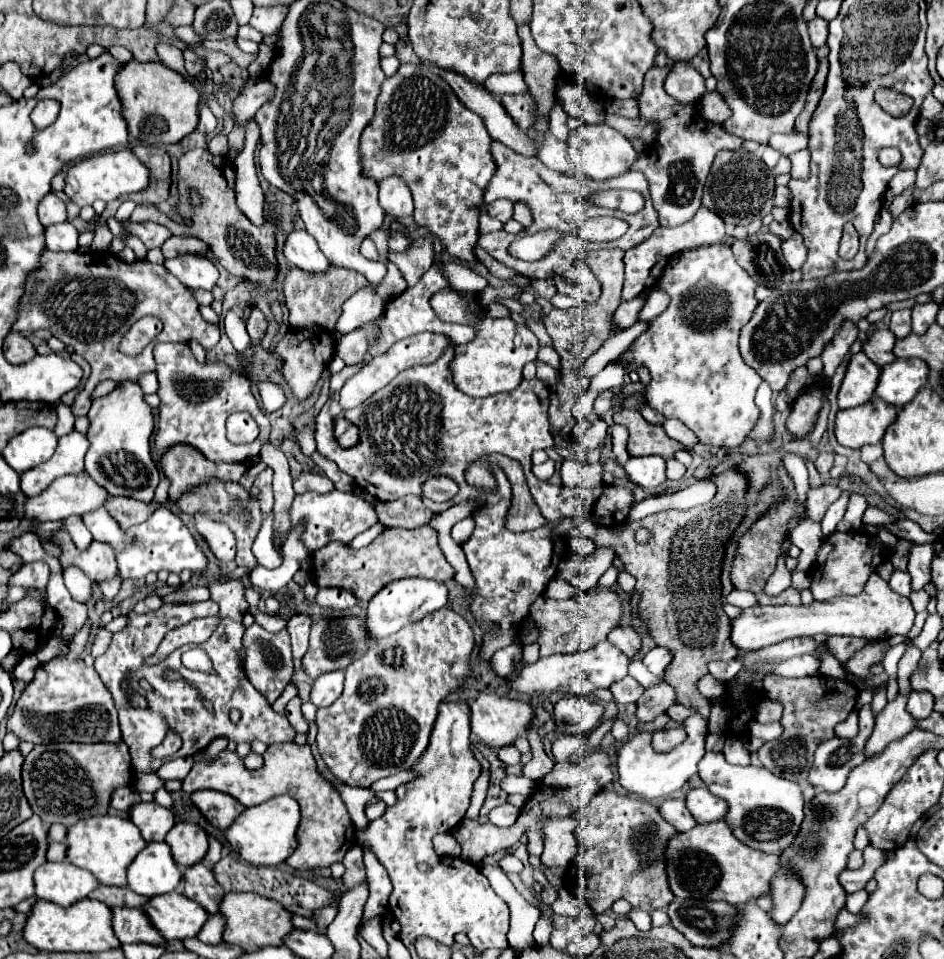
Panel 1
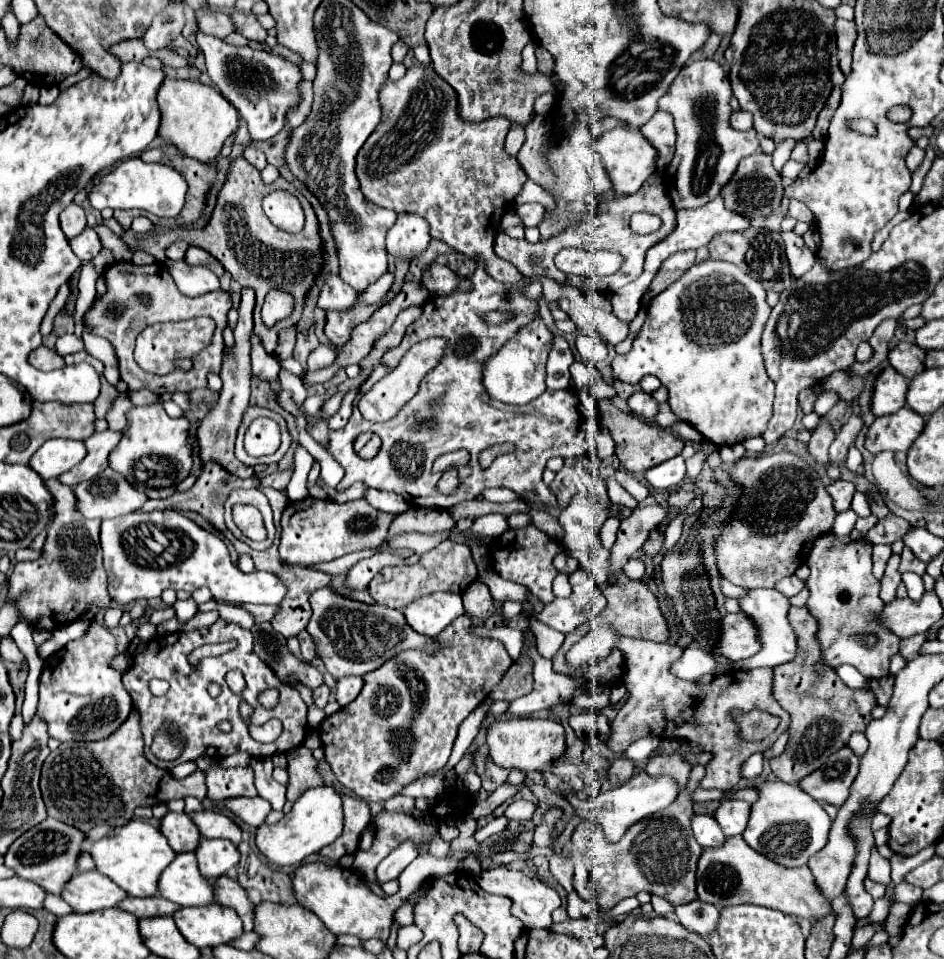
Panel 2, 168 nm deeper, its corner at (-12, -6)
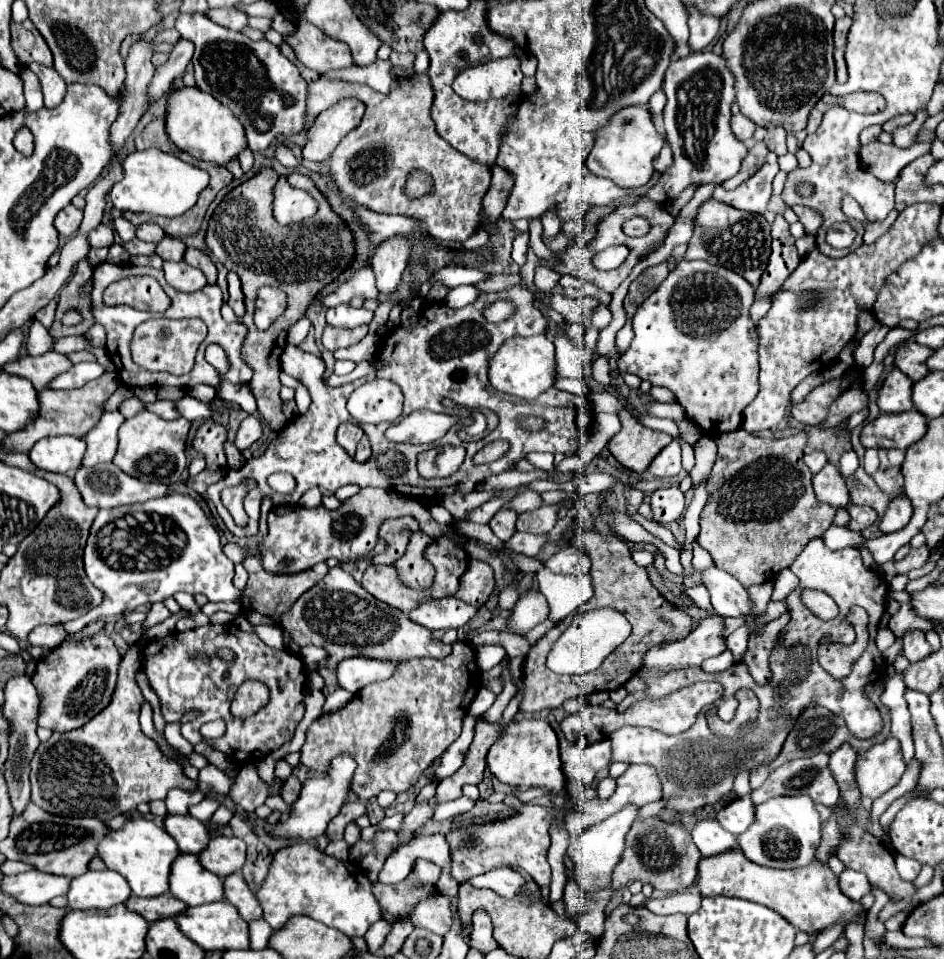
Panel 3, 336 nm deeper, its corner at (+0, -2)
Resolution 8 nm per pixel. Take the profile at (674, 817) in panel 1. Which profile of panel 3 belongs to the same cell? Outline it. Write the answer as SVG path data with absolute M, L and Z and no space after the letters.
M704 819L694 825L692 839L704 857L714 857L732 849L738 849L736 835L720 827L716 819Z

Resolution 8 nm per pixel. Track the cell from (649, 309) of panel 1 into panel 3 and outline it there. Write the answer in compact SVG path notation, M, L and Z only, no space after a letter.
M627 320L626 324L616 335L616 348L620 353L624 353L630 347L630 344L634 338L634 332L632 329L632 320Z

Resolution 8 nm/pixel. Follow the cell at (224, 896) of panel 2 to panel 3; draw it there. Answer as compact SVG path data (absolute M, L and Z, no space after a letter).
M232 873L230 877L226 877L224 889L226 889L226 901L230 901L246 921L254 921L262 917L262 907L256 895L248 889L242 875Z

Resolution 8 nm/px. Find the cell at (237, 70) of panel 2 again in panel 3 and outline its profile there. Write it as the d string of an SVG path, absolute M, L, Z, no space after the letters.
M180 13L176 29L196 45L192 65L196 85L222 105L230 107L246 129L252 153L262 153L276 137L292 137L306 129L308 83L270 41L252 41L246 35L216 25L204 13Z

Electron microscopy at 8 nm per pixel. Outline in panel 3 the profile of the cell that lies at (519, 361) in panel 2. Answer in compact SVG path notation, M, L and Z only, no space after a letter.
M536 335L536 337L514 337L512 341L506 341L496 355L490 361L490 371L488 371L490 383L508 395L532 401L546 389L550 389L556 381L556 359L554 359L554 345L552 341L546 339L546 335Z

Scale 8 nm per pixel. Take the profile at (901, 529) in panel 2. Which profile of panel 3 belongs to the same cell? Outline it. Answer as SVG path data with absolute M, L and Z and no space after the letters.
M850 505L848 507L848 513L850 513L850 523L846 525L846 529L850 531L862 531L870 525L876 523L878 515L874 509L868 509L868 507L856 507L856 505Z

